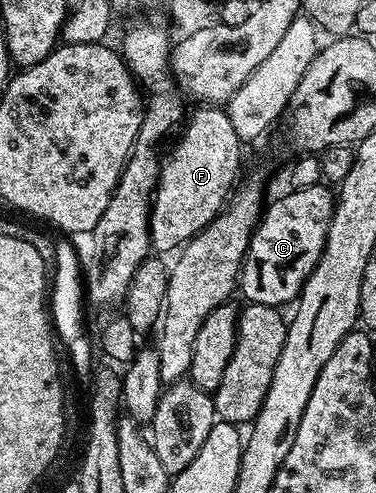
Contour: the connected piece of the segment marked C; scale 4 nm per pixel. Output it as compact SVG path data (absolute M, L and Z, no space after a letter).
M327 185L311 186L301 190L289 189L272 207L265 209L262 219L252 234L252 242L248 246L248 255L240 268L238 279L239 293L248 297L247 301L254 306L275 306L284 308L284 305L295 303L304 290L308 277L314 272L320 257L324 252L326 236L330 228L332 213L336 207L333 191L328 191Z

